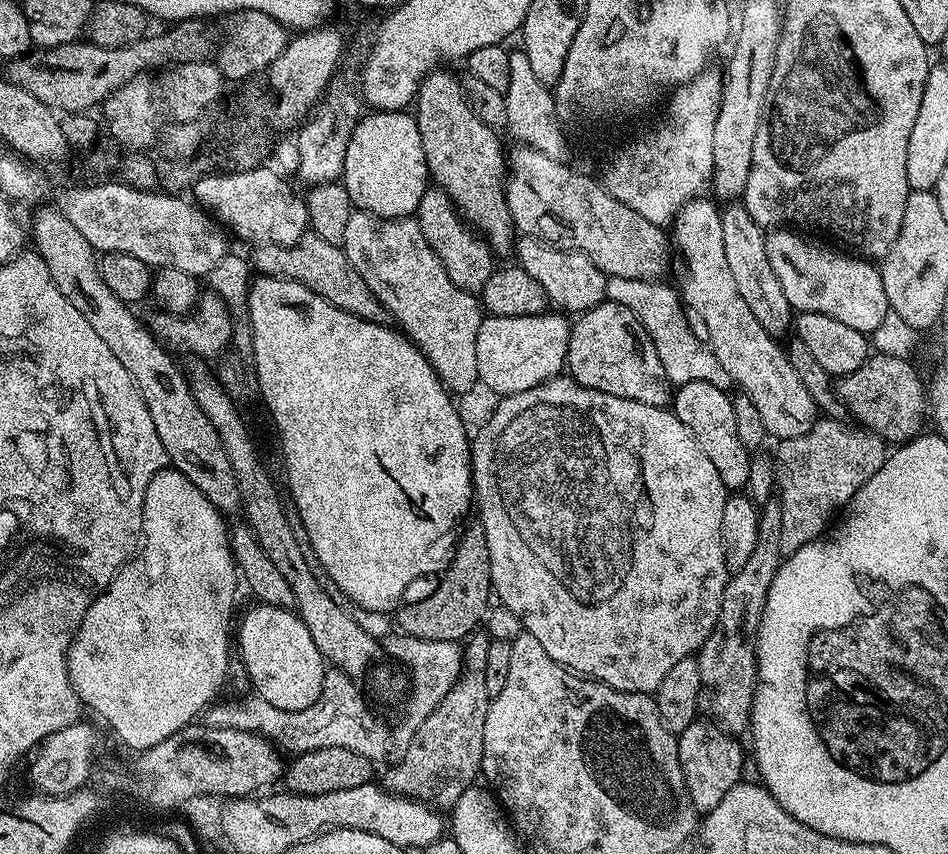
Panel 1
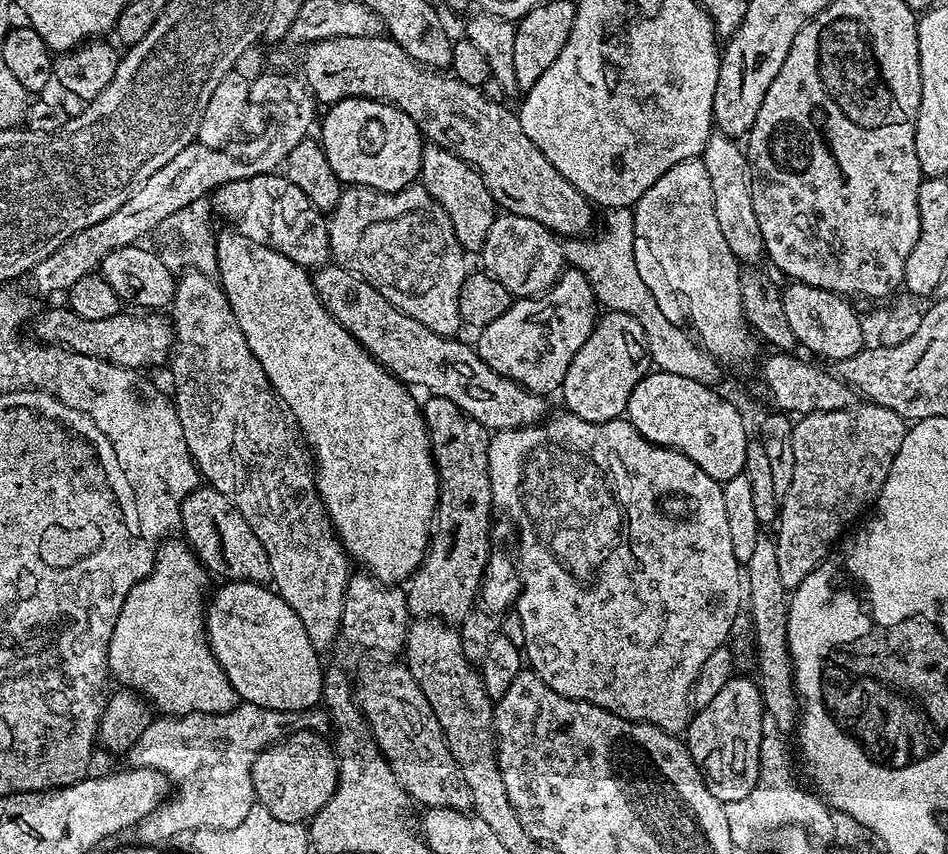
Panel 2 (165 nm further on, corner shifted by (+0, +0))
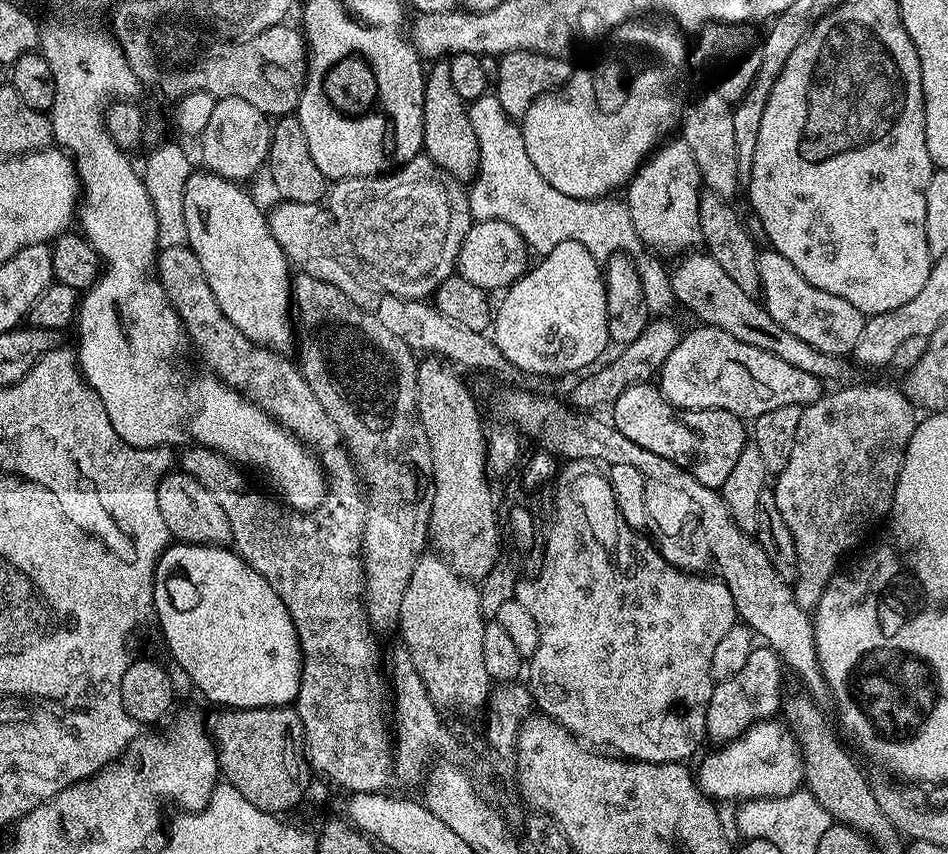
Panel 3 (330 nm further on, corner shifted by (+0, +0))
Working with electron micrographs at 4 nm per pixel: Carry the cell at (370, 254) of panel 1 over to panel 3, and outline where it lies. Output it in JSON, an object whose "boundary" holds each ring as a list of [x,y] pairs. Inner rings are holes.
{"boundary":[[[421,154],[388,175],[351,176],[349,180],[335,181],[327,193],[326,204],[365,267],[377,277],[392,279],[383,281],[385,291],[404,300],[423,301],[435,293],[446,277],[456,272],[458,250],[473,225],[465,189],[460,188],[463,187],[445,176],[429,156]]]}

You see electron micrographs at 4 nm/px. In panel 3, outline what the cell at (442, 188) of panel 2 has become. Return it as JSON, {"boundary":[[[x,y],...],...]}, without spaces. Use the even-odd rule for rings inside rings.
{"boundary":[[[441,58],[427,69],[424,77],[424,146],[423,155],[429,156],[436,163],[437,168],[445,176],[457,182],[471,182],[476,178],[480,151],[478,150],[478,138],[474,134],[474,126],[468,117],[466,101],[454,90],[454,81],[450,79],[450,66],[448,60]]]}

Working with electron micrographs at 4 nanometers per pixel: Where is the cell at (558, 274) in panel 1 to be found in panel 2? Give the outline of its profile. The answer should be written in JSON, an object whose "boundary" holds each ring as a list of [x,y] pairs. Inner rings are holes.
{"boundary":[[[497,215],[496,220],[490,226],[490,234],[486,234],[486,242],[482,249],[484,256],[483,271],[494,277],[506,290],[516,298],[536,298],[556,285],[556,279],[566,271],[566,248],[560,245],[556,233],[546,226],[534,222],[532,218],[521,216]]]}

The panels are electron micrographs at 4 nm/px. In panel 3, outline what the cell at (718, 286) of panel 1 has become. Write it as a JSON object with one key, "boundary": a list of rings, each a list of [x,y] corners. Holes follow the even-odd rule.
{"boundary":[[[672,138],[661,143],[626,185],[626,203],[641,244],[656,254],[684,254],[695,249],[702,240],[698,216],[701,191],[700,171],[687,142]]]}

